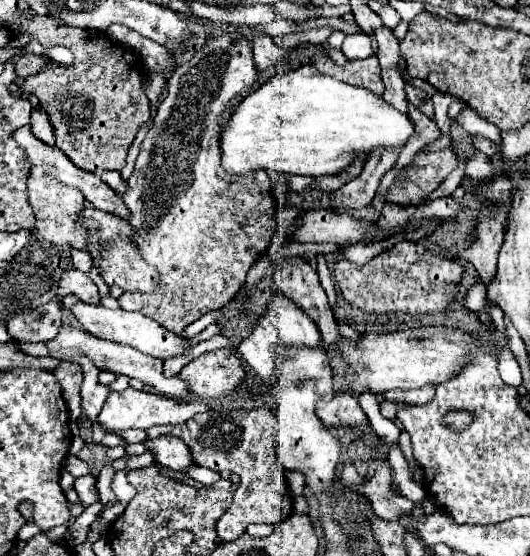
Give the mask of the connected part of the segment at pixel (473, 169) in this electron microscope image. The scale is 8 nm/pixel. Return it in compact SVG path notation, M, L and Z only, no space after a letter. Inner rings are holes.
M476 152L472 158L466 160L466 174L468 174L472 180L486 182L486 180L490 180L490 166L494 166L492 160L486 158L484 154L478 154L478 152Z

